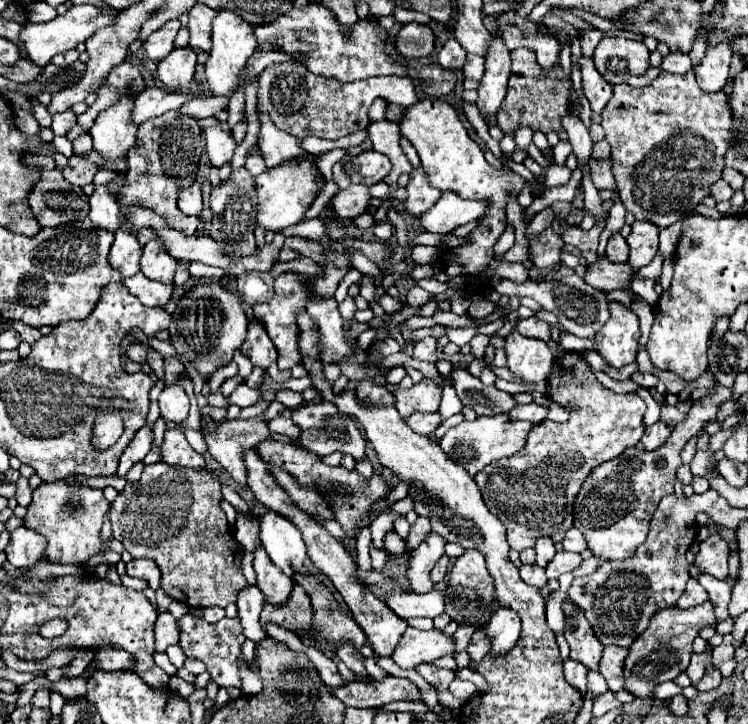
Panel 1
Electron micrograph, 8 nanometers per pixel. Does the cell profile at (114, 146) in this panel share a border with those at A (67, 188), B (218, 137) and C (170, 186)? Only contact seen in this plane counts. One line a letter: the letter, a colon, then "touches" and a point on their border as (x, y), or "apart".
A: apart
B: apart
C: touches (135, 144)

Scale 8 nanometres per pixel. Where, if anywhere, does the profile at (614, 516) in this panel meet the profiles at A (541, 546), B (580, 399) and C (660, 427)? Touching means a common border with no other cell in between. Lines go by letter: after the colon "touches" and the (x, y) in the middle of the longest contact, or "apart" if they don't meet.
A: apart
B: touches (589, 475)
C: touches (658, 446)

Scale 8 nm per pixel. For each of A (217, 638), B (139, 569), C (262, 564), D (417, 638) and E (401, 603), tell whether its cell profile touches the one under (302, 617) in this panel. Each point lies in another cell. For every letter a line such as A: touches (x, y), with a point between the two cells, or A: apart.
A: apart
B: apart
C: touches (283, 601)
D: apart
E: apart

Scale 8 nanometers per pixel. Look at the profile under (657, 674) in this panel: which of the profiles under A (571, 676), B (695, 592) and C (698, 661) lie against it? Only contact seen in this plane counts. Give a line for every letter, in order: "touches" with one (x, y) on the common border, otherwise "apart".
A: apart
B: touches (691, 606)
C: touches (689, 662)

